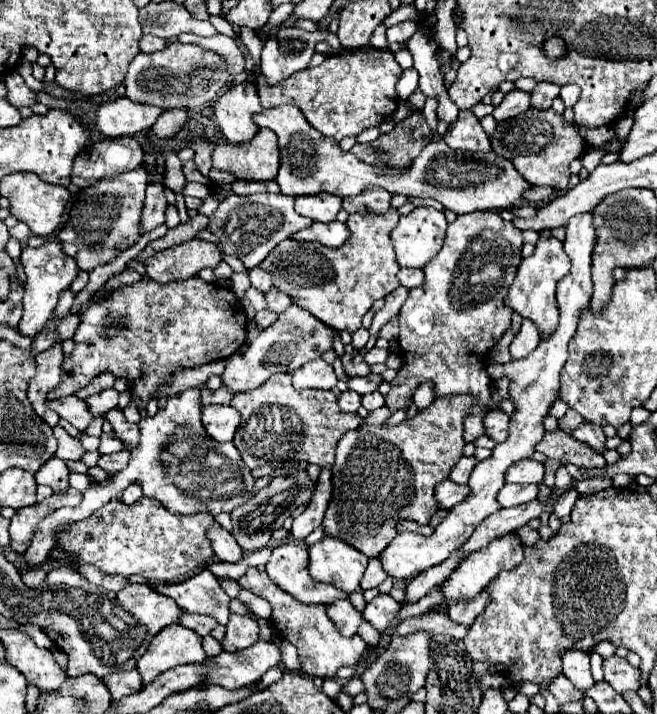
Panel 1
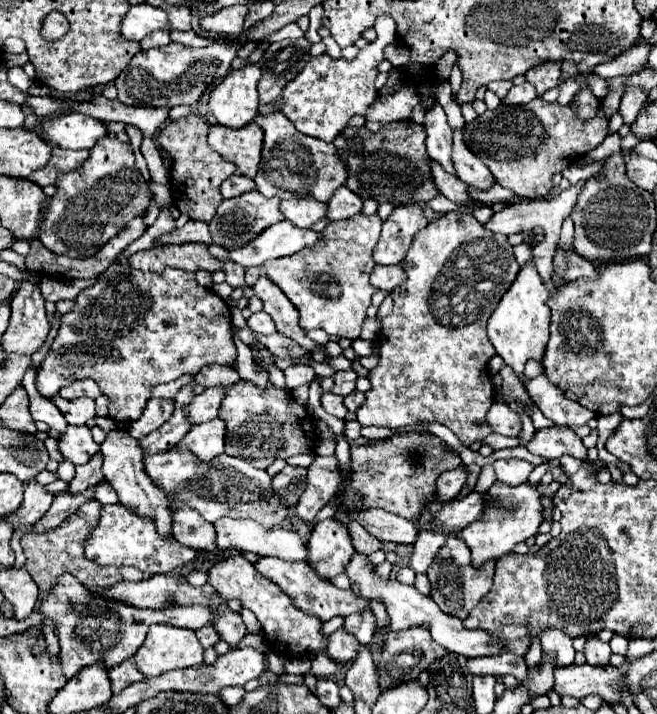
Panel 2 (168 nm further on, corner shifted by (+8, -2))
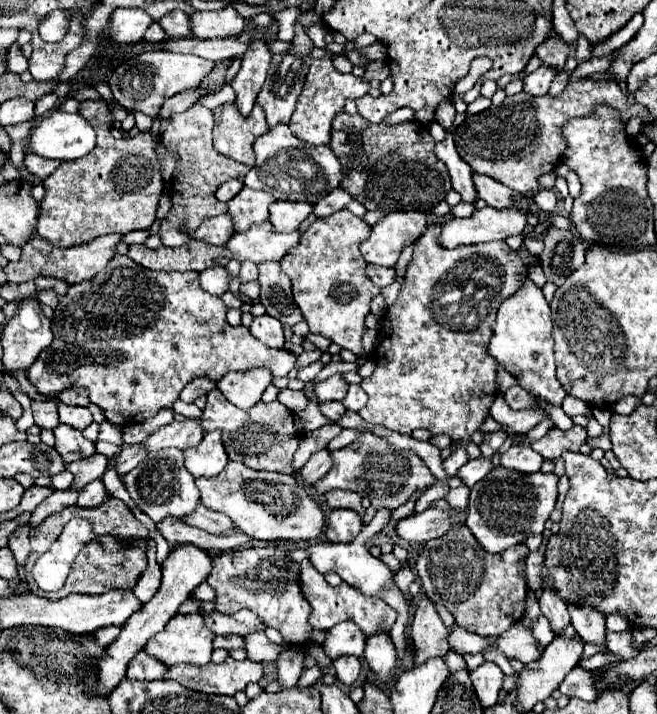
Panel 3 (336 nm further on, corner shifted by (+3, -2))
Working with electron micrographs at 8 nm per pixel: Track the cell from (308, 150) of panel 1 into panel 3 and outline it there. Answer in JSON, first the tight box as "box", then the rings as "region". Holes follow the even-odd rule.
{"box":[245,123,343,203],"region":[[[279,123],[277,127],[269,129],[263,137],[259,137],[254,143],[255,167],[245,175],[245,185],[251,189],[261,189],[271,193],[275,199],[287,199],[287,201],[307,201],[307,203],[317,203],[319,199],[327,197],[333,189],[339,187],[339,179],[343,179],[343,167],[339,167],[339,159],[335,159],[335,153],[331,151],[329,145],[323,147],[311,147],[309,143],[299,141],[295,135],[291,135],[287,123]]]}

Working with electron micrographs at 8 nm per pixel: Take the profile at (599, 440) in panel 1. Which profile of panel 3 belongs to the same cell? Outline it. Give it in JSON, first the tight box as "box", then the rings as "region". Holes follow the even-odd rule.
{"box":[489,279,565,405],"region":[[[531,279],[511,297],[507,297],[499,311],[497,321],[493,325],[493,337],[489,341],[489,353],[517,379],[517,383],[531,391],[535,397],[543,399],[549,405],[561,405],[565,399],[563,385],[555,377],[555,361],[553,361],[553,337],[551,337],[553,321],[549,303]]]}

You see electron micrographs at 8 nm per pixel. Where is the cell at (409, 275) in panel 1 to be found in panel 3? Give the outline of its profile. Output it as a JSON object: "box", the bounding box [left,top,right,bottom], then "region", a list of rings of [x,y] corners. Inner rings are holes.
{"box":[367,265,395,287],"region":[[[367,265],[367,277],[379,287],[387,287],[387,285],[391,285],[395,281],[395,269]]]}

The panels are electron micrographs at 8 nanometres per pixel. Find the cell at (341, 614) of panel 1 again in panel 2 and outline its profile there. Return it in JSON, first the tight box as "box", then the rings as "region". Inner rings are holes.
{"box":[328,629,360,665],"region":[[[338,629],[336,633],[332,633],[328,637],[328,655],[332,661],[336,661],[340,665],[352,663],[358,655],[358,647],[360,647],[360,643],[356,639],[352,639],[352,635],[346,635],[342,629]]]}

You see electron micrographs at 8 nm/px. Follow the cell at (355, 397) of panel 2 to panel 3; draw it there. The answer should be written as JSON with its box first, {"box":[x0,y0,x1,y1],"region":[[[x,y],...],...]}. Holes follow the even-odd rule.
{"box":[343,385,367,411],"region":[[[349,385],[349,393],[343,399],[343,405],[349,411],[361,411],[367,403],[367,393],[361,389],[361,385]]]}

